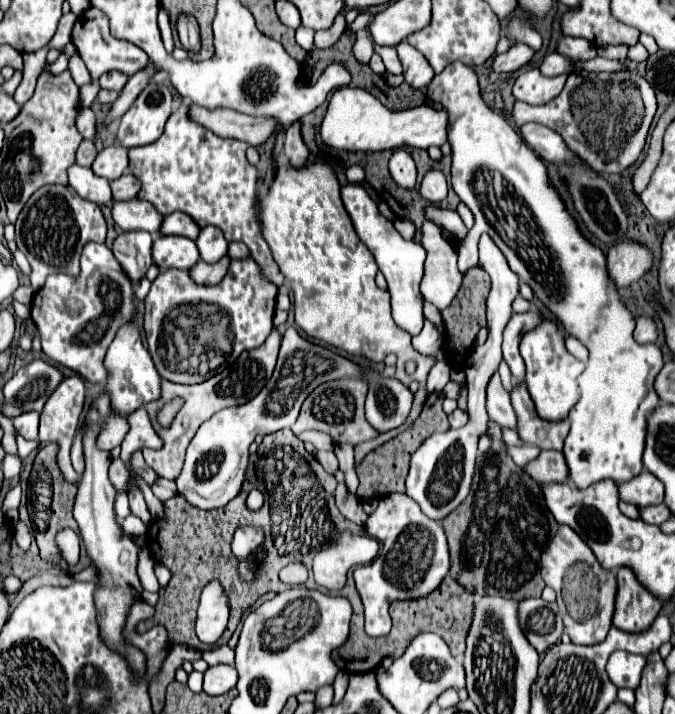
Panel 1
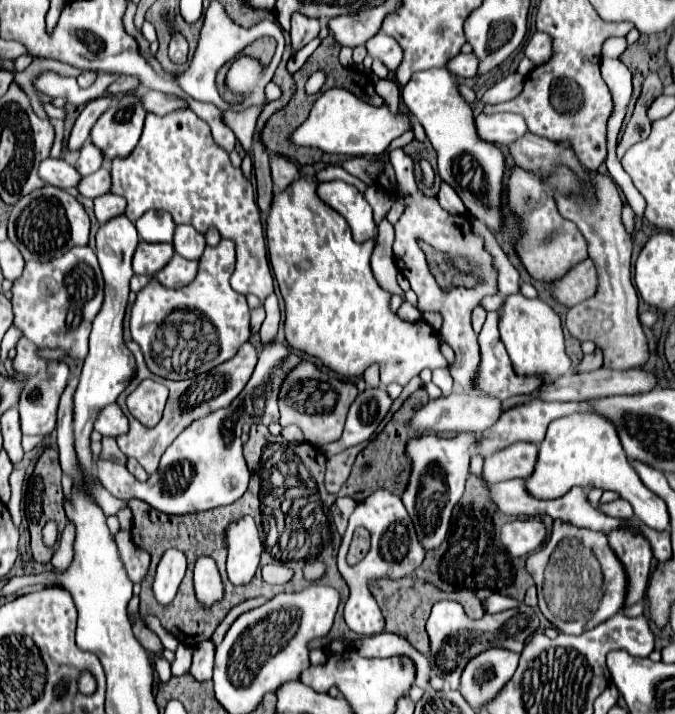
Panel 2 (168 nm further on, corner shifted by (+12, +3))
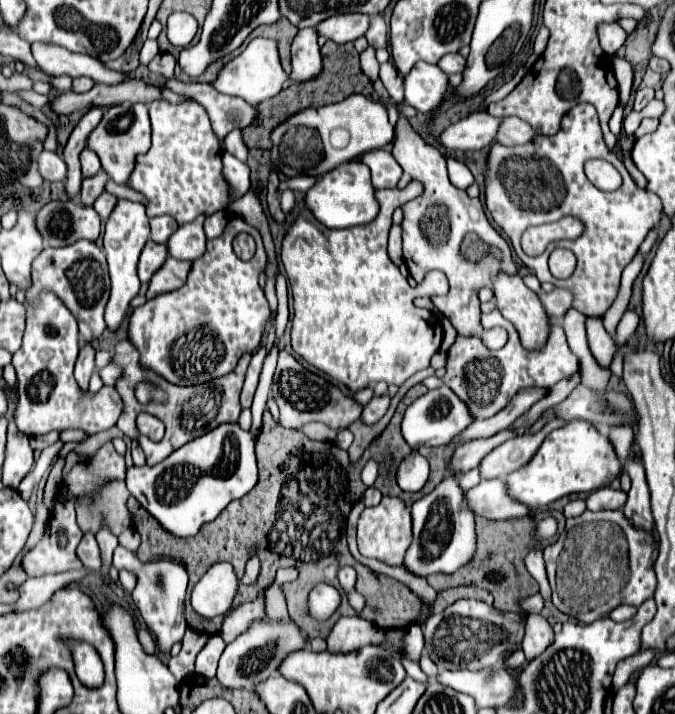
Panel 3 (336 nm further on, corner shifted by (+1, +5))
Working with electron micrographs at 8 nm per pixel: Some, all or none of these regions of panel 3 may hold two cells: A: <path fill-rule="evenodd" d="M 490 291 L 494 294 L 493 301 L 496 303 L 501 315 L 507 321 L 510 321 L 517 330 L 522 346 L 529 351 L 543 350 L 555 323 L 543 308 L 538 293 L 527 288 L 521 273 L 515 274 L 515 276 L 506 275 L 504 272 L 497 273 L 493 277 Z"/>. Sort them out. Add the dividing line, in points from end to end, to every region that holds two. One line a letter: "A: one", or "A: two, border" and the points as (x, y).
A: one

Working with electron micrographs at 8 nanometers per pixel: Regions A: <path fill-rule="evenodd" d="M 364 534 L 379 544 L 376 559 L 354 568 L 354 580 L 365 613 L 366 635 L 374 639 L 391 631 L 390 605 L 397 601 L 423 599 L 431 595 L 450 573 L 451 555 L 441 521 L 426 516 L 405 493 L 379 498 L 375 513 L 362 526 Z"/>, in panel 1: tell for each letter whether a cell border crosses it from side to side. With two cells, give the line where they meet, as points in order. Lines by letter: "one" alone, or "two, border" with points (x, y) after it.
A: one

